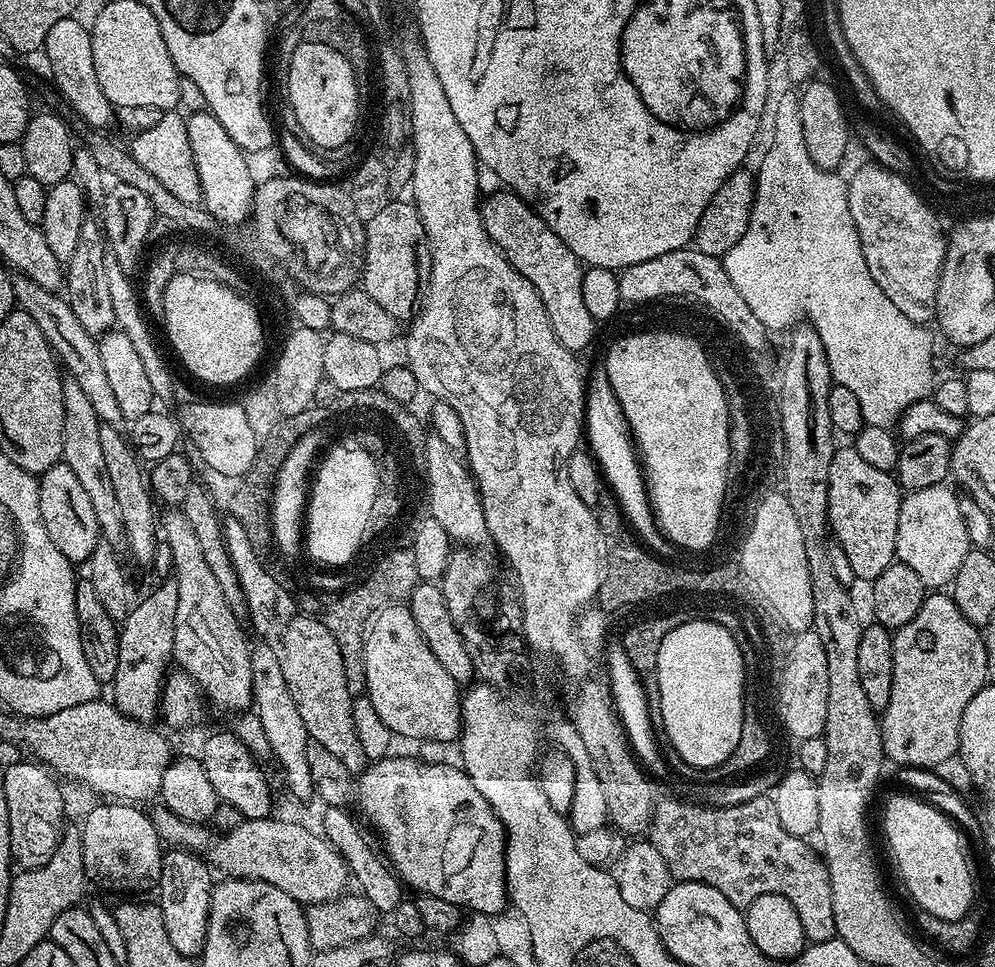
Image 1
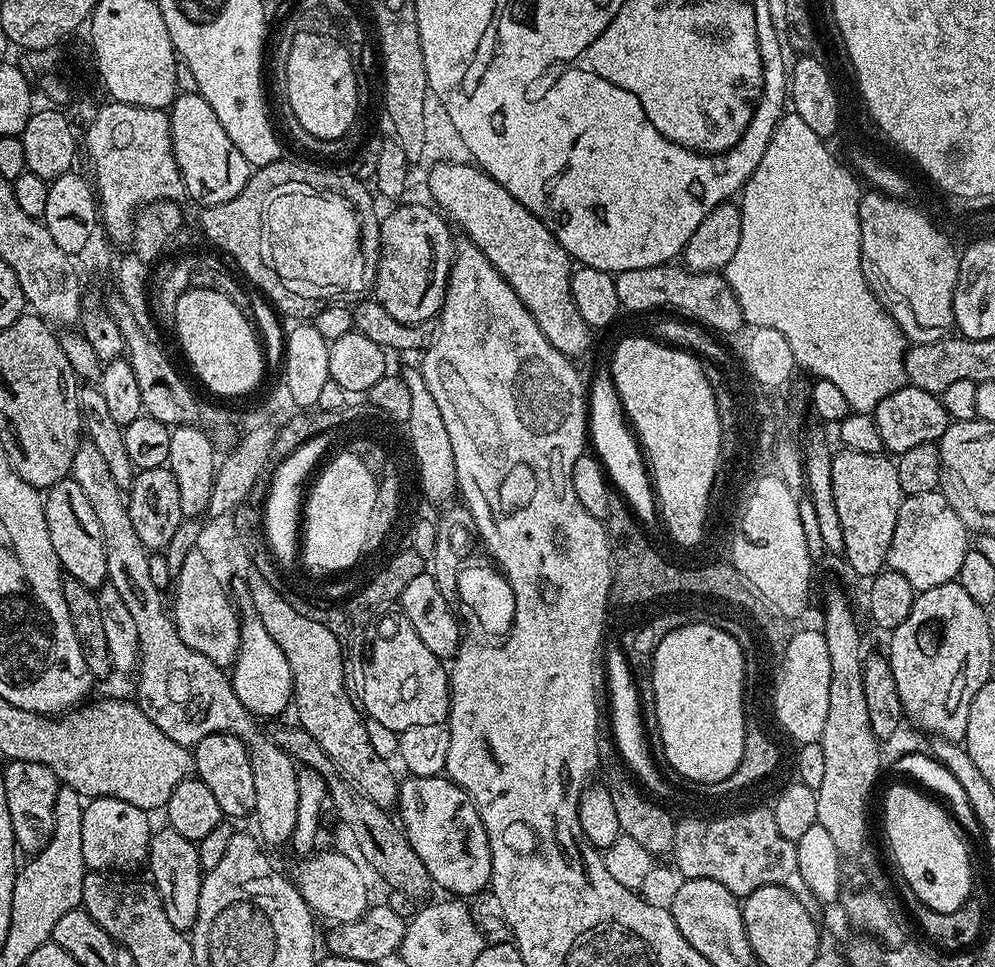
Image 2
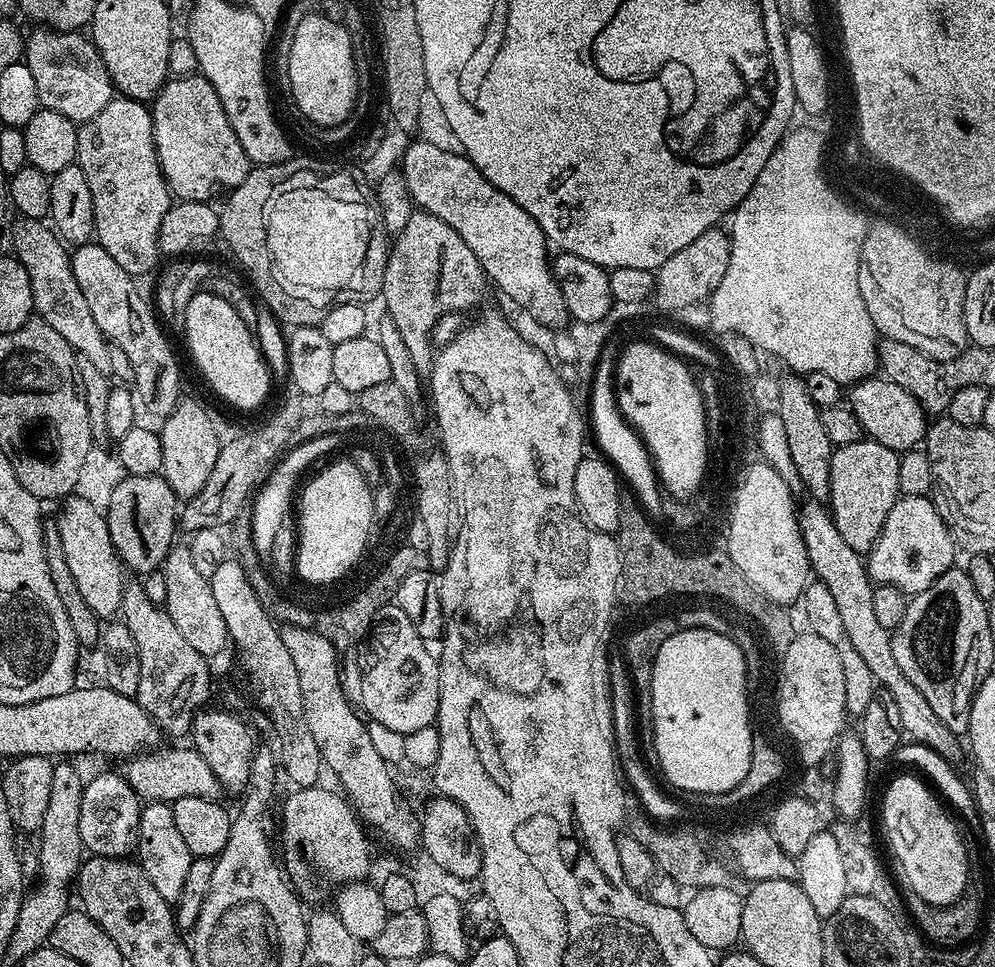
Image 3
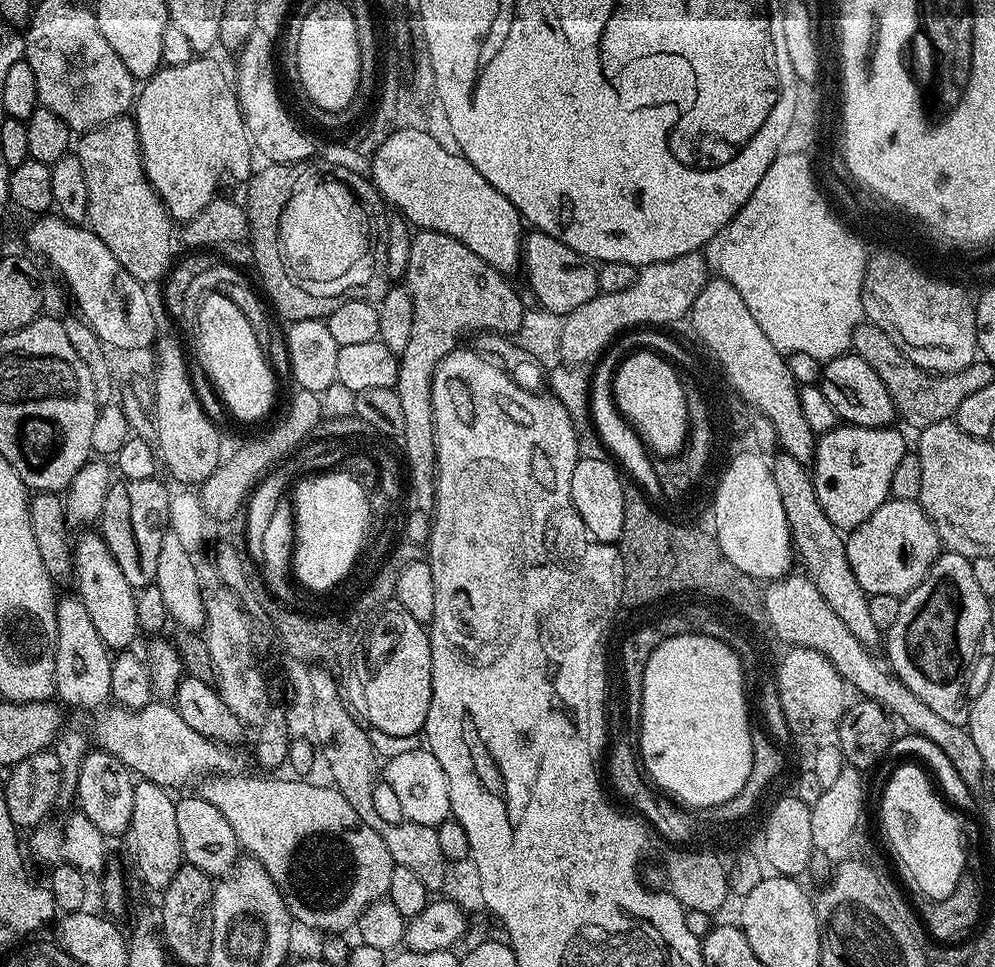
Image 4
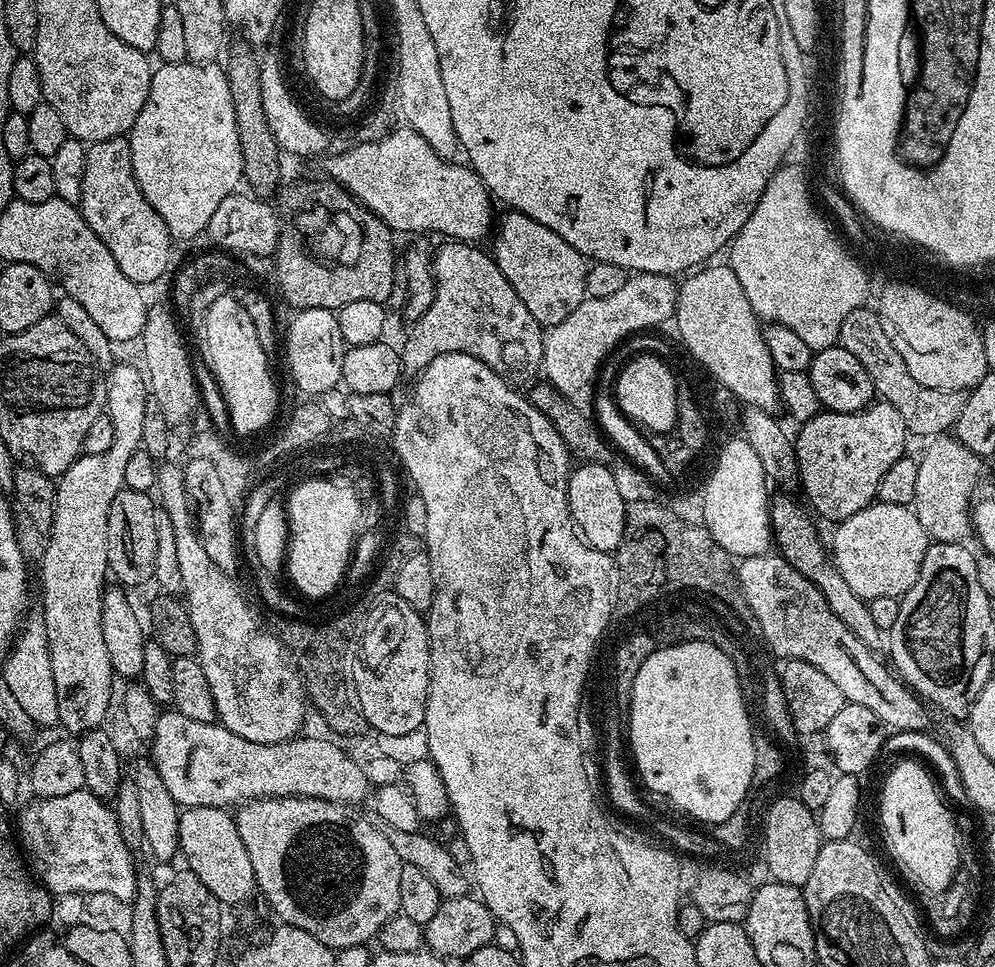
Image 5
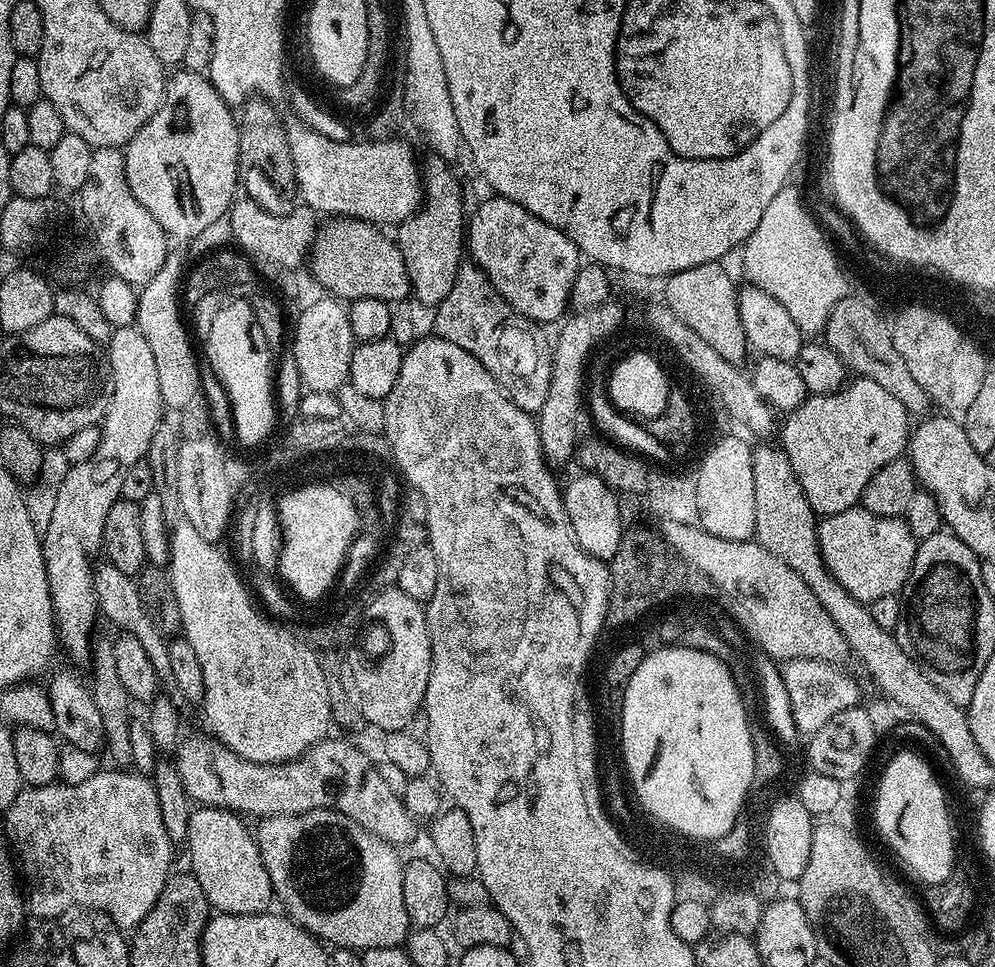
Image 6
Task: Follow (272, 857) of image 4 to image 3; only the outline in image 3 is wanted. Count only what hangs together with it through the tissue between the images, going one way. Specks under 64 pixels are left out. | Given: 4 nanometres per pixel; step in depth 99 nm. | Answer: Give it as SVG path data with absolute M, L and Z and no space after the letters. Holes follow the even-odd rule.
M191 746L185 748L157 747L145 750L129 759L122 775L128 784L144 802L171 802L178 798L206 798L219 801L222 786L218 778L214 778L214 770L206 766L202 754L198 754ZM322 787L292 790L280 808L280 844L284 847L282 871L288 883L295 888L297 896L308 906L323 905L323 900L328 895L329 899L345 884L367 881L368 871L372 868L372 848L364 837L365 829L360 817L339 791L331 792L330 789Z

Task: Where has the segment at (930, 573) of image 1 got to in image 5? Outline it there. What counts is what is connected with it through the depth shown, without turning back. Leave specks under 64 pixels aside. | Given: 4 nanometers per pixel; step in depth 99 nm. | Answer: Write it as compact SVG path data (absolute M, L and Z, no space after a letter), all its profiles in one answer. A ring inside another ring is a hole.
M873 502L858 510L858 514L850 514L850 518L839 521L835 528L832 544L830 540L831 559L842 578L846 578L850 590L863 600L902 597L914 582L918 582L918 570L930 537L926 530L922 530L915 507Z

